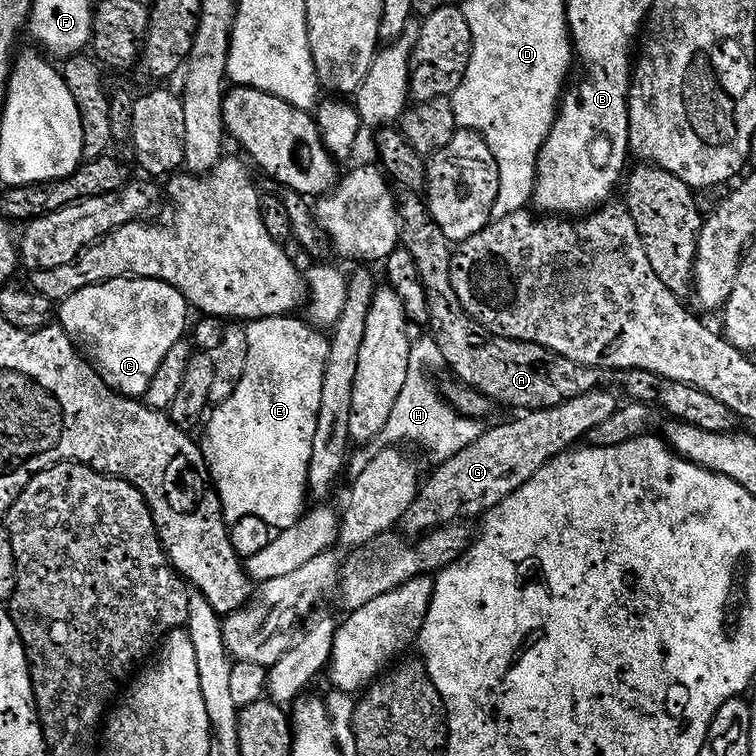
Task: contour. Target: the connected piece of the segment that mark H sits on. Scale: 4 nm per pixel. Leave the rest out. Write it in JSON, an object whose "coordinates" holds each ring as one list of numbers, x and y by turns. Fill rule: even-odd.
{"coordinates":[[423,334,423,336,412,338,412,344,410,348,410,361,408,362,408,375,403,385,403,389,392,409,392,413,388,417,388,422,382,429,382,432,372,438,368,443,365,443,362,447,355,447,347,457,347,463,344,470,344,476,347,476,349,483,354,483,356,479,363,475,365,469,369,467,371,462,374,461,379,454,390,449,392,447,403,447,404,444,416,444,424,448,429,456,434,460,433,463,439,464,446,462,459,454,468,446,477,442,482,438,486,426,482,424,476,418,470,418,468,416,462,416,452,405,448,404,439,394,435,384,436,375,438,372,445,373,447,371,446,362,443,358,443,353,439,349,438,344,434,338,429,334]]}

